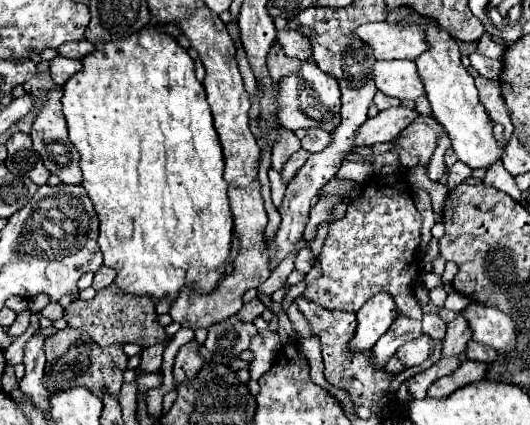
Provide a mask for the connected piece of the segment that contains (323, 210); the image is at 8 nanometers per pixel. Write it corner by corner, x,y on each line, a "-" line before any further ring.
322,196
320,202
310,208
310,218
308,218
308,224
306,224
306,240
308,242
316,236
318,224
332,222
330,212
332,212
334,204
338,204
338,202
342,202
342,198
338,198
338,196

